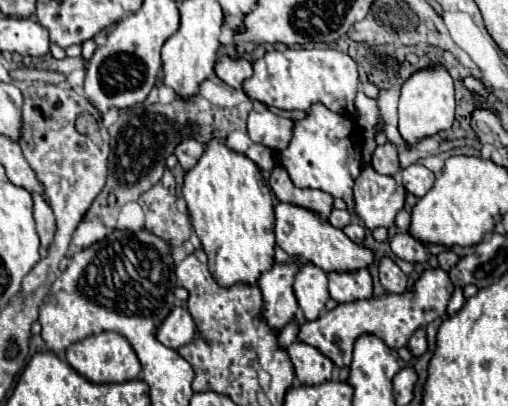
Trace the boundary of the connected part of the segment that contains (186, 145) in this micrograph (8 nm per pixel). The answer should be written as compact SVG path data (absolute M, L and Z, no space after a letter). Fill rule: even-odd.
M183 137L179 141L179 145L175 147L175 155L185 171L191 169L191 165L195 165L195 161L201 157L201 153L203 153L203 143L195 141L193 137Z

